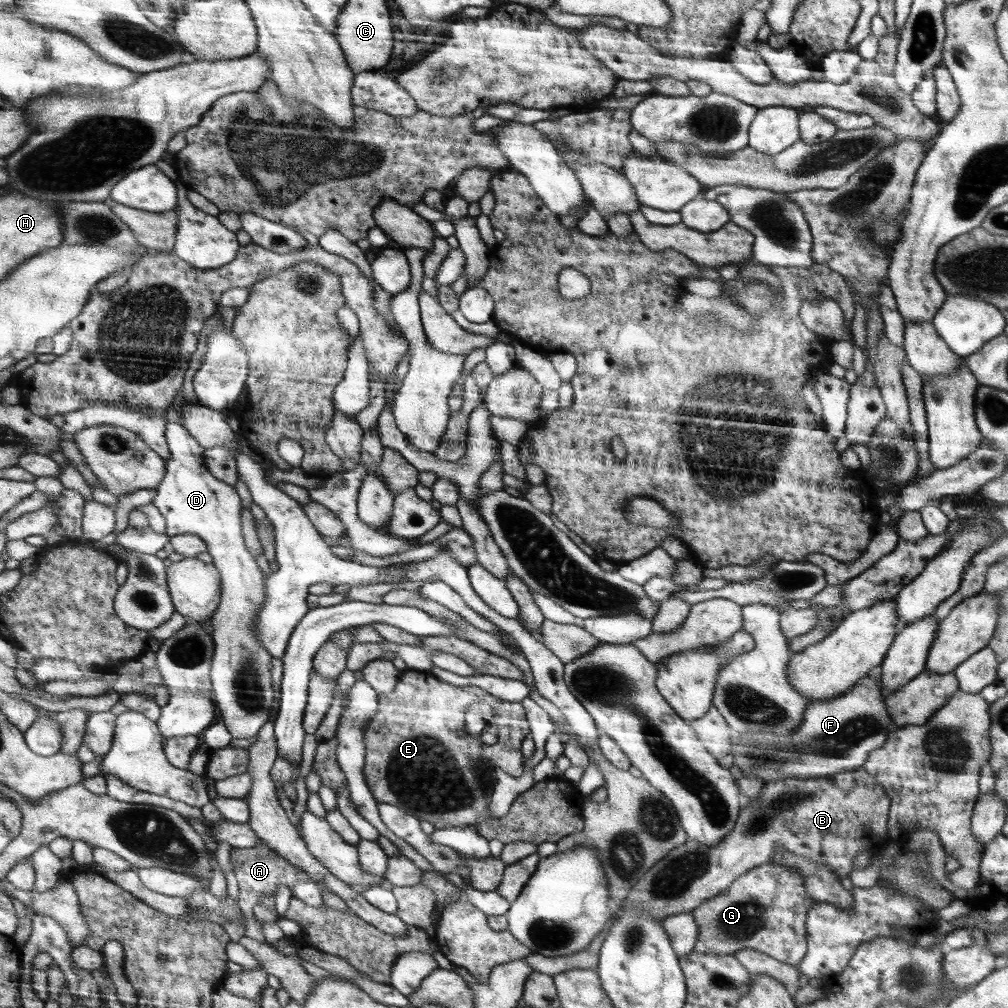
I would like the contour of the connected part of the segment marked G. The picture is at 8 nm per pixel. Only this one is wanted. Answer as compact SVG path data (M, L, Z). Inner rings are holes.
M768 861L740 876L718 896L693 910L699 926L699 938L694 950L702 954L734 955L740 949L758 949L789 965L798 966L807 954L807 917L816 902L805 889L803 874L796 869Z

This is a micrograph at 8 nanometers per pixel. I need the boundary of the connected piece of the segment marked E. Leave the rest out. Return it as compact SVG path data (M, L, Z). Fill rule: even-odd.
M415 669L402 672L396 687L394 687L394 691L388 694L379 695L378 699L379 708L376 711L376 714L370 718L368 724L363 728L363 741L366 747L363 774L366 784L371 790L372 796L377 802L393 804L394 806L401 808L405 813L415 816L419 821L425 820L426 822L433 824L436 829L448 828L449 826L455 826L456 828L473 826L477 830L477 833L486 838L486 840L500 841L505 845L516 841L530 842L535 846L542 844L542 842L555 843L558 842L558 840L560 840L563 836L580 832L583 829L582 810L584 806L584 799L587 794L581 792L581 790L577 787L577 782L571 781L570 779L566 779L564 777L544 779L540 782L535 782L526 792L522 792L522 794L519 794L516 797L516 800L514 800L514 802L511 804L510 810L503 817L496 818L489 815L489 791L491 790L490 776L492 775L492 772L495 769L500 769L514 778L518 778L518 776L523 773L522 744L524 737L530 733L530 725L532 723L528 714L526 713L523 703L506 702L504 700L500 700L500 698L496 698L496 696L492 696L492 694L489 694L486 692L486 690L482 690L482 688L478 688L476 686L452 686L452 684L447 684L446 682L441 682L438 680L430 671L416 671ZM477 703L487 703L492 707L494 716L491 720L491 724L496 724L498 727L499 736L499 741L497 741L495 744L486 745L484 743L480 744L480 746L472 746L470 743L471 738L468 736L468 734L466 734L465 738L458 738L458 734L456 734L458 730L461 730L462 733L462 728L464 728L464 714L466 714L468 707ZM476 772L482 772L481 776L477 777Z

